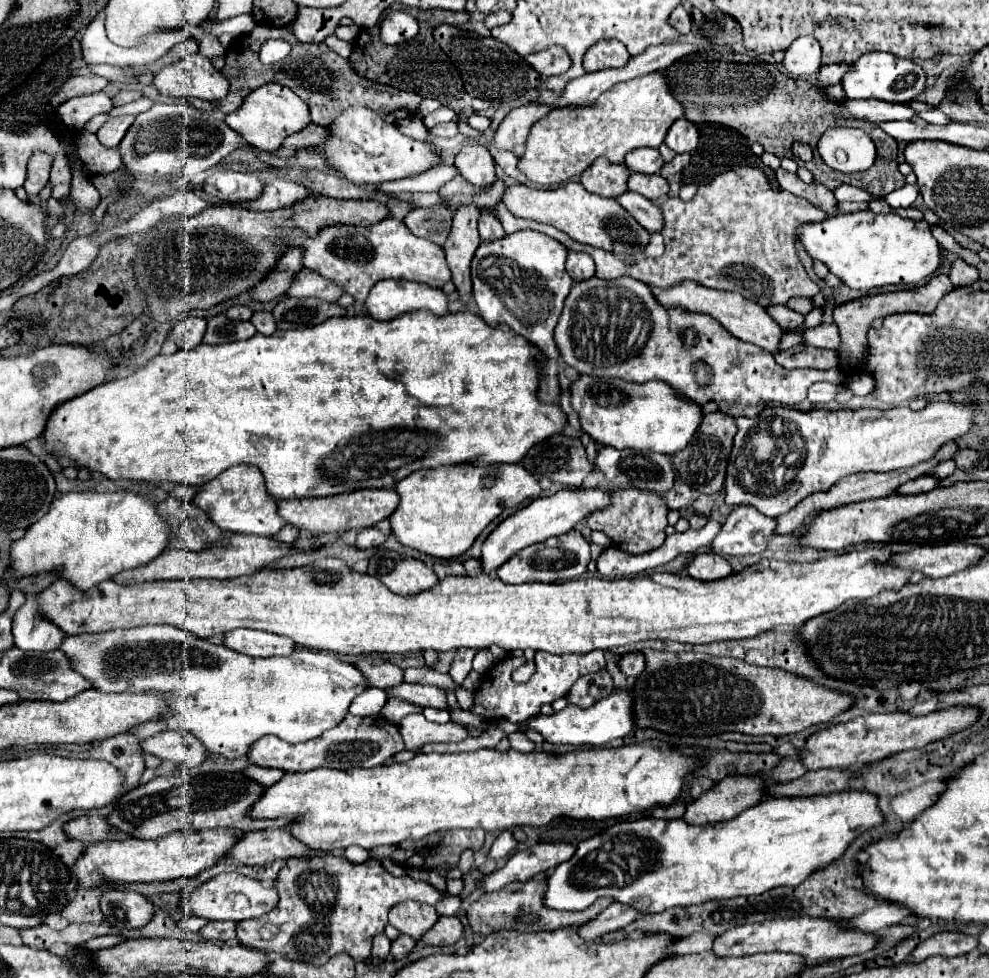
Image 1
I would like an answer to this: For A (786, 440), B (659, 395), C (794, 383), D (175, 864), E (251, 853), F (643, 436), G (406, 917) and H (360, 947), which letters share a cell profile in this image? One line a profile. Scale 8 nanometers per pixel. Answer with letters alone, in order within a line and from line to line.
A
B F
C
D
E
G
H

